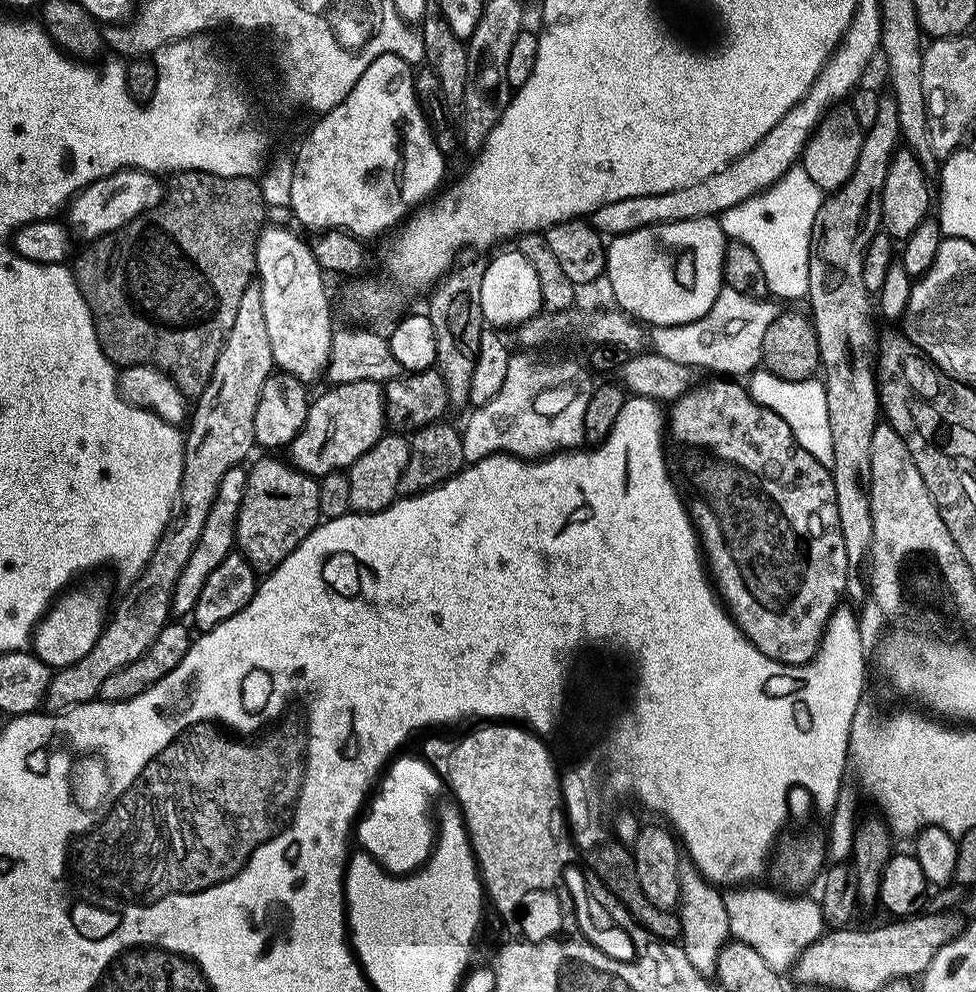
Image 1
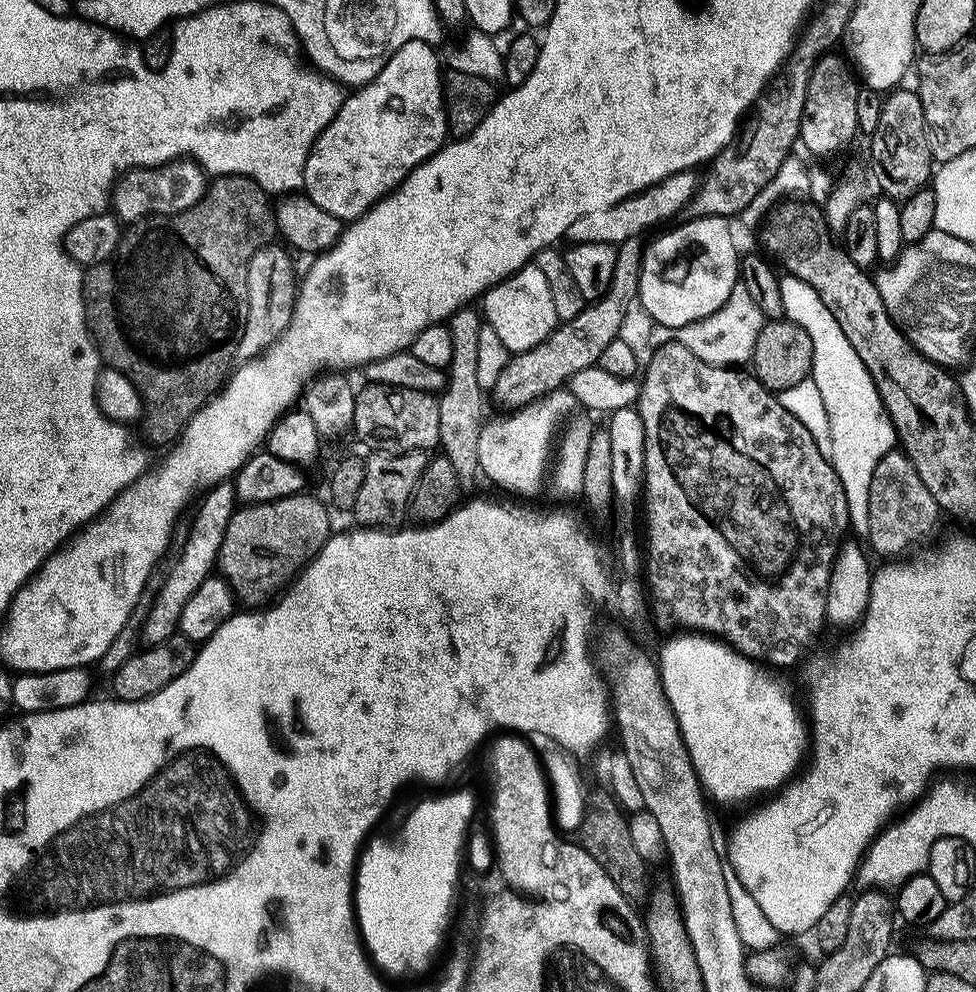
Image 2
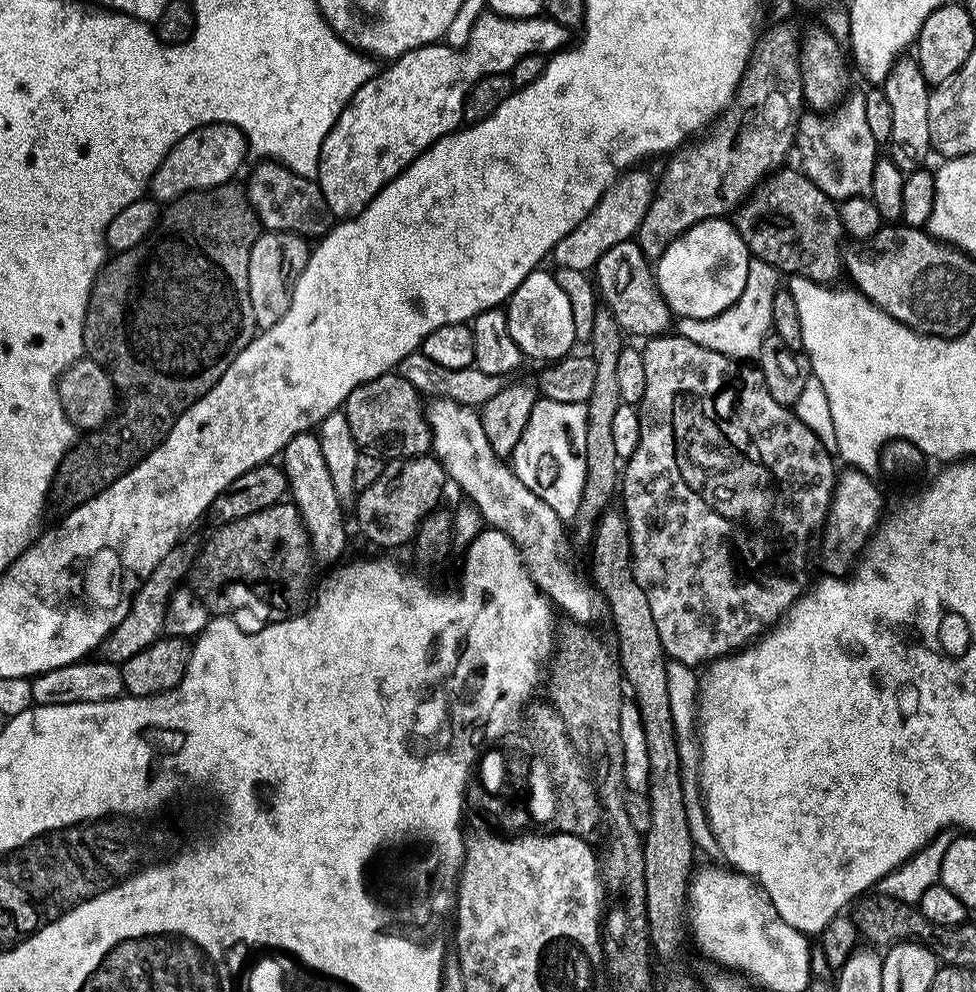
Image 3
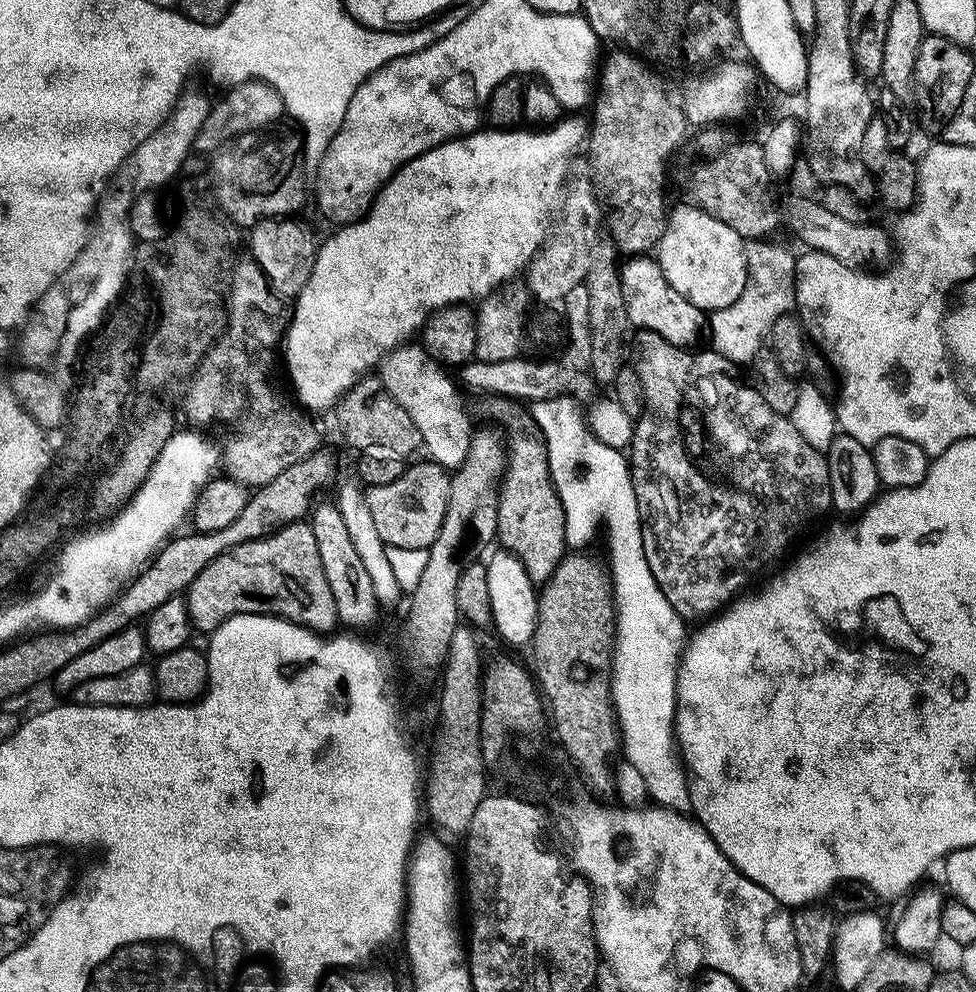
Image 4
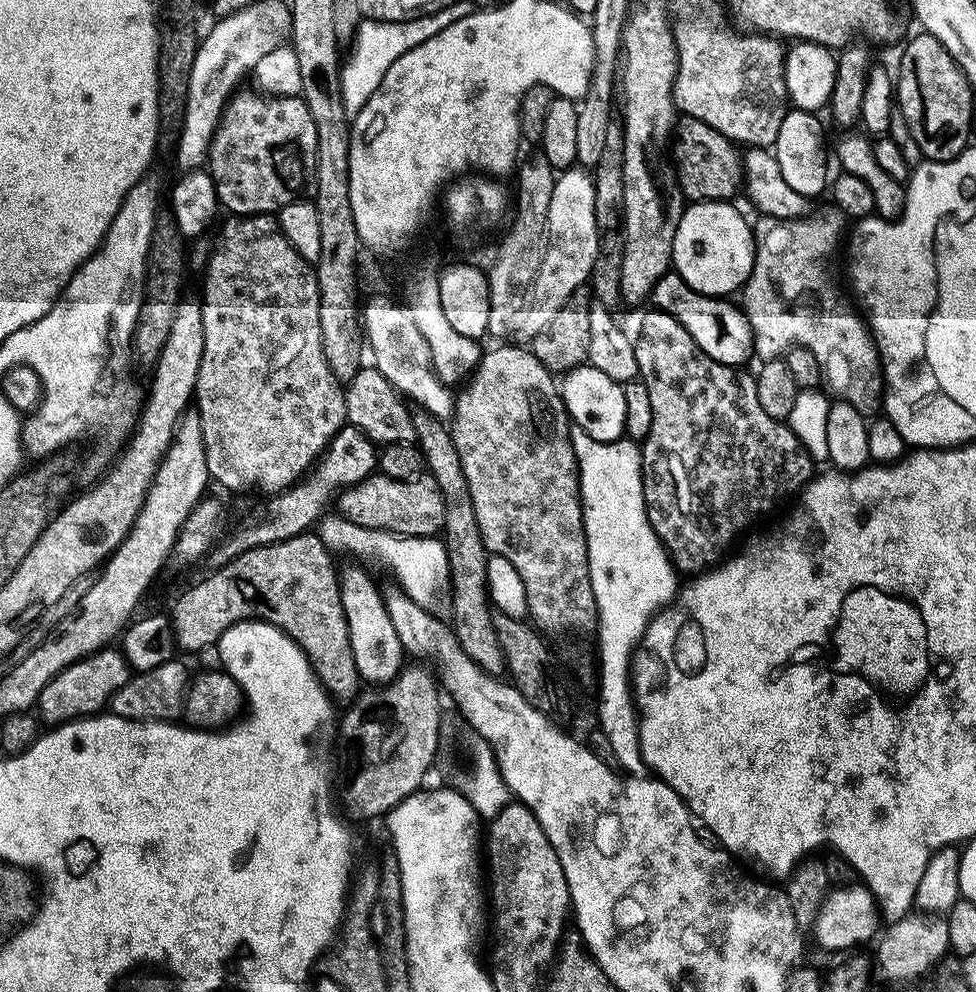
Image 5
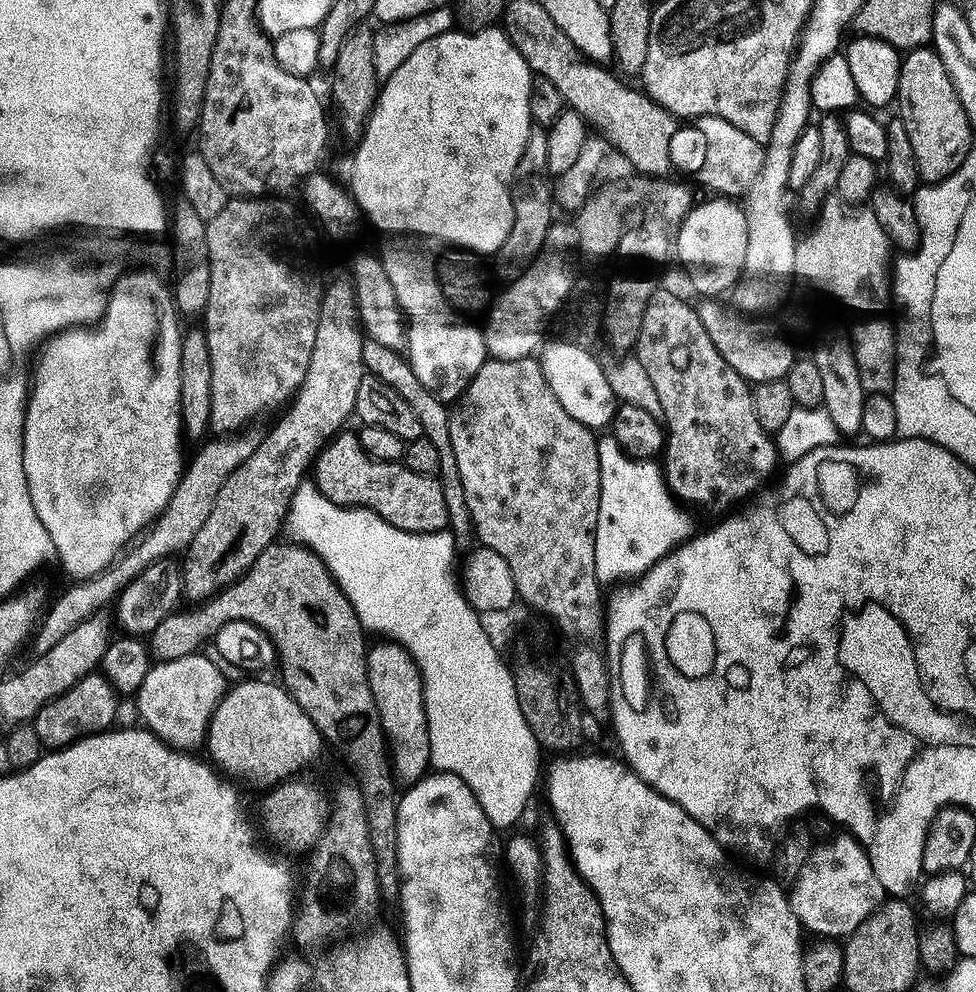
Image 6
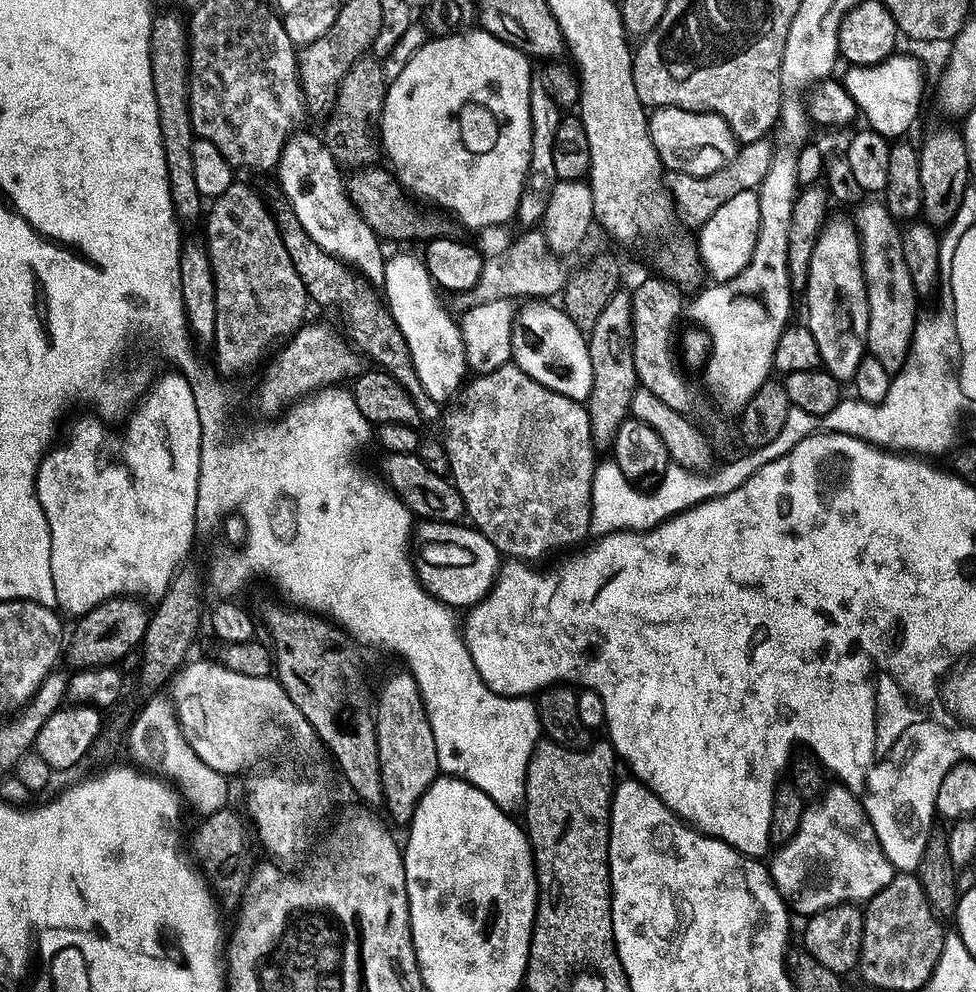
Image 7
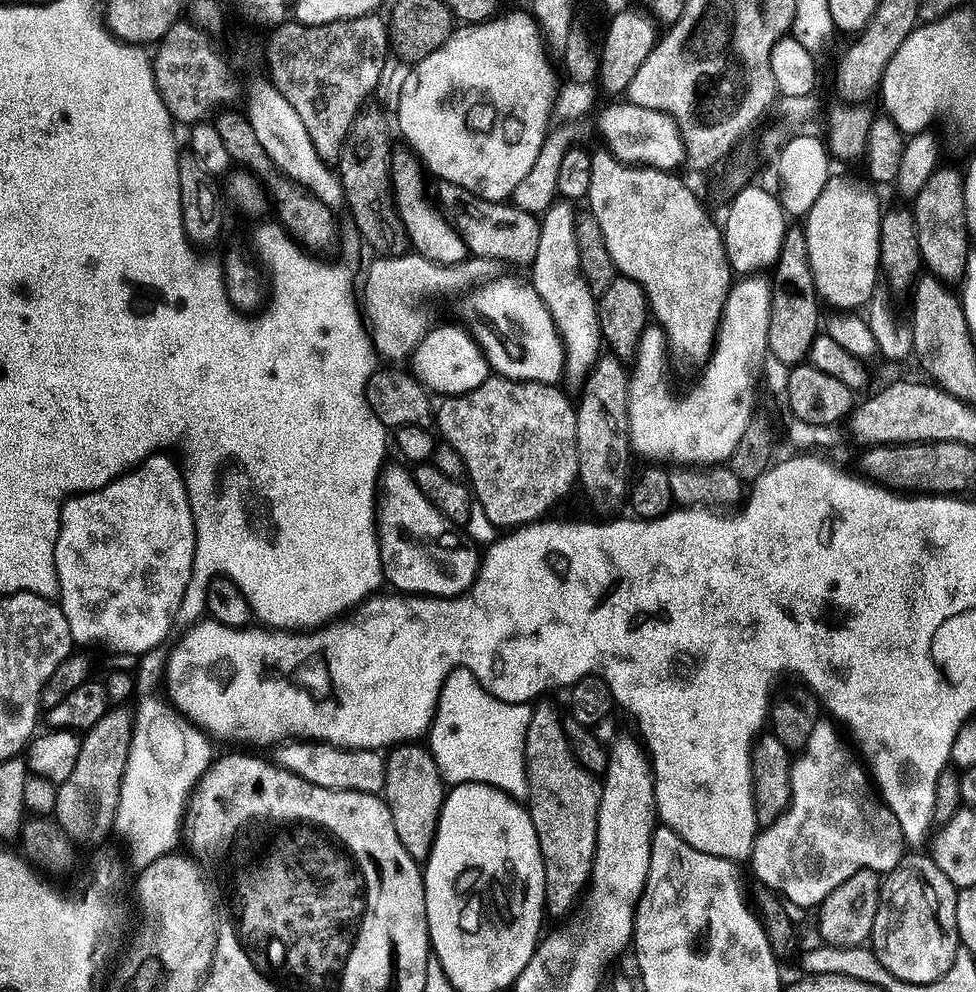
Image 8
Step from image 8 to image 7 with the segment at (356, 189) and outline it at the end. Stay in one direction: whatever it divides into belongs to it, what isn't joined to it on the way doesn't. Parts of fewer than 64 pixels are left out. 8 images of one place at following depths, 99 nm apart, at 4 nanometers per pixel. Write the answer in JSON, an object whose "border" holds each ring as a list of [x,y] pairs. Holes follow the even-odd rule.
{"border":[[[364,57],[346,74],[339,88],[335,109],[328,118],[328,129],[322,132],[322,139],[328,145],[330,154],[344,170],[371,169],[375,165],[372,163],[382,156],[380,122],[390,81],[385,78],[383,63],[373,58]]]}

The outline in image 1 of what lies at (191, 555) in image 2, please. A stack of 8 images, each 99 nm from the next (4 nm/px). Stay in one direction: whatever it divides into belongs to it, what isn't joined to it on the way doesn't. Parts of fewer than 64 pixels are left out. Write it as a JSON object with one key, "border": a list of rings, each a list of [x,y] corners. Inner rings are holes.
{"border":[[[241,466],[230,470],[230,474],[226,474],[226,478],[222,478],[222,486],[218,490],[218,498],[214,502],[214,510],[210,510],[210,519],[206,521],[206,530],[202,530],[202,539],[198,541],[198,550],[194,550],[194,554],[190,558],[190,563],[186,565],[186,570],[182,570],[182,578],[178,578],[176,597],[172,599],[173,617],[188,618],[195,613],[198,606],[198,598],[202,598],[202,590],[206,590],[206,582],[210,582],[214,570],[218,570],[218,566],[222,566],[222,562],[226,562],[226,558],[233,555],[236,548],[238,514],[242,510],[242,498],[246,498],[246,490],[248,489],[248,473],[249,469]]]}

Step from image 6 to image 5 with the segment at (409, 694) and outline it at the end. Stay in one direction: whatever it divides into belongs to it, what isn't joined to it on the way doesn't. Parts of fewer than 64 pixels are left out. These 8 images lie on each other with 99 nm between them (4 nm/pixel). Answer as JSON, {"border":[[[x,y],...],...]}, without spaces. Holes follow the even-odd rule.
{"border":[[[348,568],[340,572],[342,608],[350,622],[350,646],[354,646],[354,666],[358,666],[361,681],[368,686],[392,684],[406,667],[406,653],[398,630],[394,630],[394,618],[388,613],[385,593],[368,577],[362,568]]]}

